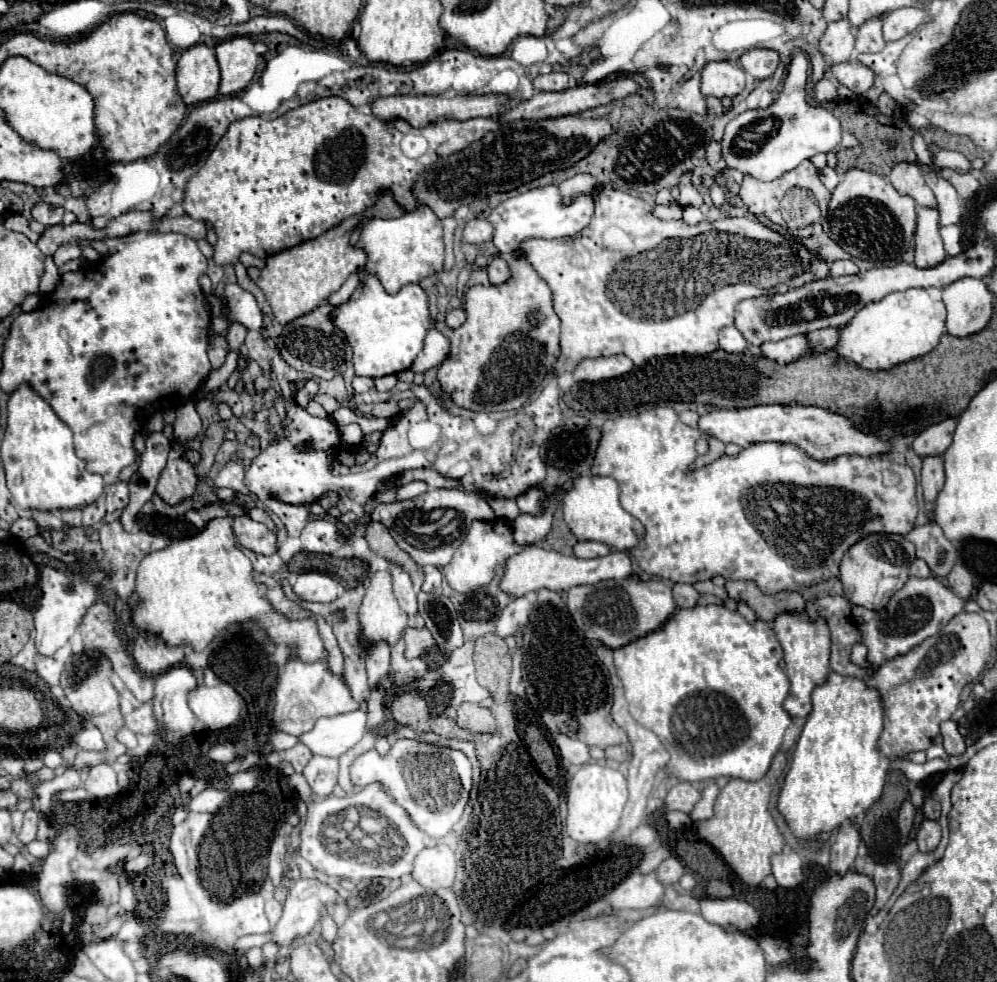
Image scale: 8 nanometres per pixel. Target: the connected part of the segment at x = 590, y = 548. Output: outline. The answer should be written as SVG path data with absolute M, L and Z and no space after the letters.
M577 542L573 552L577 558L599 558L599 556L611 554L613 548L607 544L601 544L601 542Z

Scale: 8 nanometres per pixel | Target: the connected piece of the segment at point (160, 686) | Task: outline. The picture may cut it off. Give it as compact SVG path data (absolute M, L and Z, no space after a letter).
M181 664L155 676L153 710L157 722L165 728L167 742L181 742L193 734L195 716L187 706L187 692L195 686L195 672L189 666Z

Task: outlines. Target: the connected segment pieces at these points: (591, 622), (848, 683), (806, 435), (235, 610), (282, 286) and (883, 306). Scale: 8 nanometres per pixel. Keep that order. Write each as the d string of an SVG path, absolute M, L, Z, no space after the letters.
M629 576L621 582L605 580L597 584L573 586L567 592L567 608L589 640L599 640L607 648L621 648L645 632L653 632L675 612L671 586L661 580L639 580Z
M829 672L827 680L813 690L813 710L807 716L807 724L797 740L791 768L785 776L785 784L779 794L779 812L787 820L789 828L799 840L809 836L827 838L831 830L839 828L843 820L855 820L859 814L869 810L869 806L879 800L891 758L883 756L877 748L879 736L883 732L883 702L877 688L871 688L867 678L841 676Z
M771 404L771 406L751 406L741 410L715 410L699 420L699 430L707 432L721 442L733 442L739 446L755 442L793 442L801 446L815 460L829 460L841 454L857 456L883 456L891 450L889 440L863 434L847 416L835 414L819 406L799 406L799 404Z
M213 518L205 524L205 528L186 540L171 540L169 548L145 556L137 570L137 592L129 598L137 602L133 612L133 624L145 632L157 632L167 644L189 644L193 650L203 650L219 630L227 628L233 622L255 620L259 626L267 630L275 644L287 644L297 650L297 656L305 662L317 662L327 658L327 650L323 648L323 640L317 632L317 624L313 618L307 620L287 620L279 612L275 612L269 602L263 598L265 586L257 586L253 582L251 560L237 548L233 536L233 518Z
M381 190L379 200L367 208L363 214L353 216L351 220L345 220L343 224L335 226L333 230L327 230L315 240L307 240L295 248L283 250L279 254L273 254L265 260L265 266L259 268L247 268L249 278L263 290L271 312L277 322L287 324L289 320L295 320L297 316L303 316L305 312L311 312L321 300L325 300L331 292L341 288L341 284L351 276L365 268L367 264L367 252L355 244L351 244L351 232L357 228L357 224L369 220L371 214L379 212L381 218L395 218L405 214L405 208L401 208L391 190Z
M911 288L891 292L883 300L867 304L857 312L857 316L843 328L835 350L849 362L861 364L861 368L887 370L895 364L909 362L931 352L939 344L941 334L945 334L943 300L933 298L925 288Z

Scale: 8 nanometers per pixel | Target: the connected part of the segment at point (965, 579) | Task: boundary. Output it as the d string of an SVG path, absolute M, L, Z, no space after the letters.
M963 564L953 566L951 574L947 576L947 582L953 588L953 592L957 592L957 596L961 596L963 600L969 600L973 590L973 574Z

